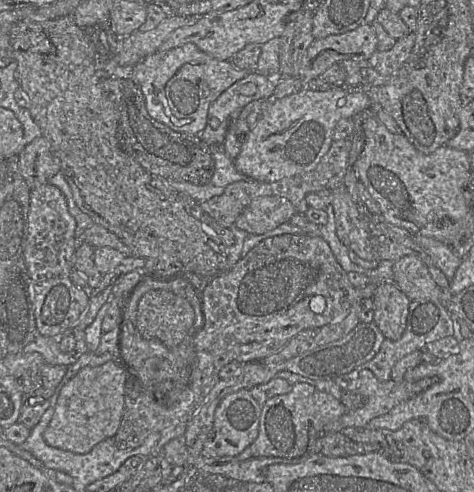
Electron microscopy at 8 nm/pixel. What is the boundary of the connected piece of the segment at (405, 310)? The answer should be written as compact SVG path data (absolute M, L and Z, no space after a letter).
M391 280L380 281L372 298L373 322L386 339L399 340L406 328L411 301Z

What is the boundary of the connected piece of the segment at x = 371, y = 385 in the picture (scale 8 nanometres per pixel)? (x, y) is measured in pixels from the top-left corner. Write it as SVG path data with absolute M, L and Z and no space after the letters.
M363 370L360 372L356 392L366 398L366 403L356 410L347 409L345 414L326 424L323 433L342 432L346 428L365 428L372 419L389 413L433 383L432 378L416 382L392 379L381 382L371 371Z

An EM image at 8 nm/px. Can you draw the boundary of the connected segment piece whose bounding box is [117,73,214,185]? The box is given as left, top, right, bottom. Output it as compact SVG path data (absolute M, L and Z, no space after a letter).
M120 73L117 77L121 81L122 92L118 103L117 125L120 148L151 174L195 185L207 184L214 173L212 148L199 135L173 131L167 125L153 119L147 112L140 86L125 73Z

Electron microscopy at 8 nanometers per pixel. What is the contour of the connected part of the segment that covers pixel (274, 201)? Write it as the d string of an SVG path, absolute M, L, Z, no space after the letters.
M280 196L253 199L237 217L235 225L249 234L264 234L286 223L296 214L293 204Z

